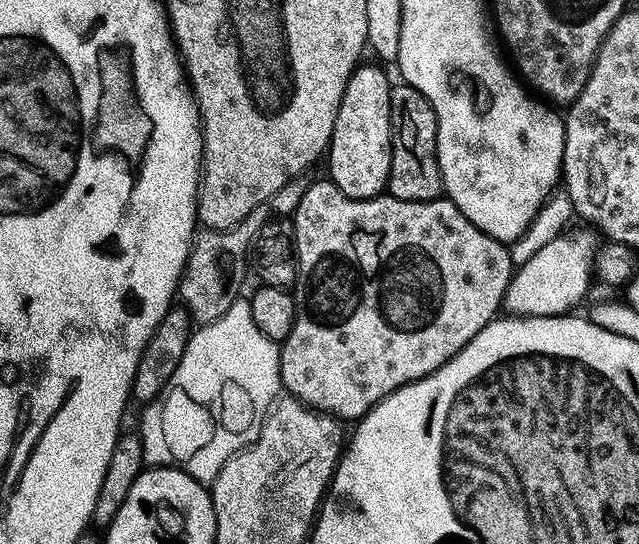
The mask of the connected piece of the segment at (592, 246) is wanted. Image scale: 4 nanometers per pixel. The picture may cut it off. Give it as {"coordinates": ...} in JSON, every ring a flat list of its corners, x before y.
{"coordinates":[[593,229,570,230,558,234,544,248,540,248,529,260,517,267,512,279,513,289,535,290,542,303,537,313,542,316,558,316,574,302,574,294,578,294,592,280,592,263,600,246,600,238]]}

